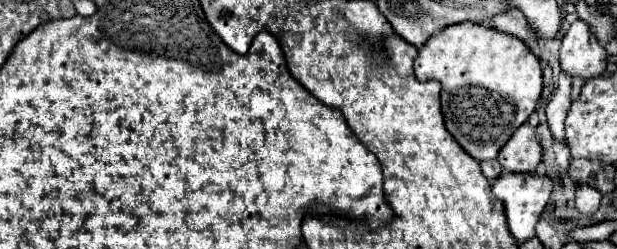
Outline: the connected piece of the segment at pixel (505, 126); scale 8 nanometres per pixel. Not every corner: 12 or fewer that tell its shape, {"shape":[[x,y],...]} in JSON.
{"shape":[[456,23],[418,51],[446,129],[496,159],[536,111],[540,59],[514,35]]}

